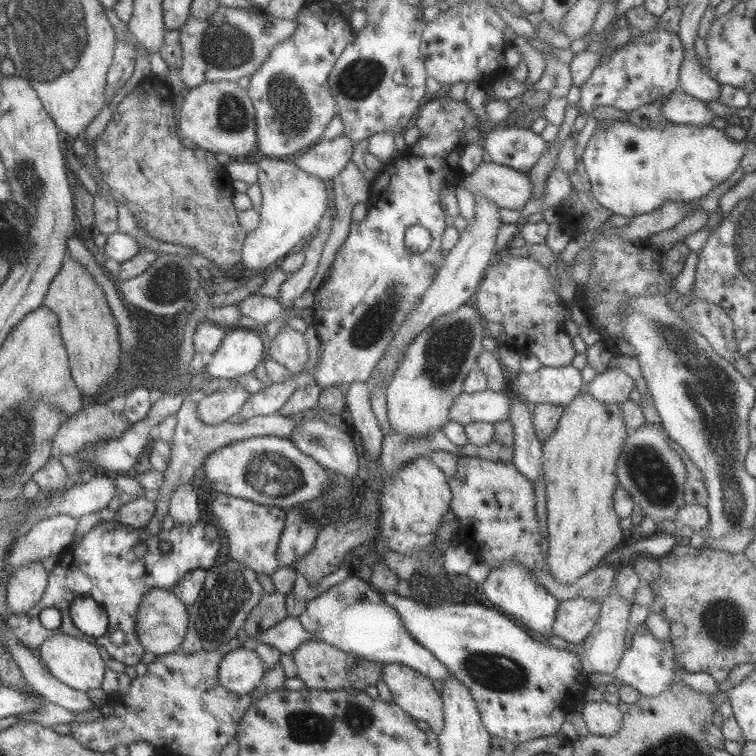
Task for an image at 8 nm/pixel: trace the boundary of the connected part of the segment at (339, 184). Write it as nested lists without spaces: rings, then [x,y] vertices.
[[[353,161],[342,169],[333,179],[335,192],[336,217],[333,218],[333,226],[328,240],[323,247],[323,253],[319,260],[317,273],[311,280],[309,292],[317,291],[329,277],[329,270],[341,244],[346,240],[347,234],[352,228],[352,208],[358,202],[368,203],[371,193],[371,185],[362,175]]]

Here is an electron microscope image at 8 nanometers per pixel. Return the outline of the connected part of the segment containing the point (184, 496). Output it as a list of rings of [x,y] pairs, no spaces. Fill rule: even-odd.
[[[191,482],[180,485],[172,493],[169,516],[176,524],[196,524],[200,520],[200,504]]]

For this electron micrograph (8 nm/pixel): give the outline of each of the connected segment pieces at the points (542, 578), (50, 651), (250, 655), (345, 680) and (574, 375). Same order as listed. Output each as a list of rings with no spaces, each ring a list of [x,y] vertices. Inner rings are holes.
[[[606,562],[605,565],[599,564],[593,570],[568,585],[560,584],[555,576],[541,571],[534,571],[533,578],[559,601],[586,597],[593,598],[600,603],[614,584],[616,572],[617,569]]]
[[[58,633],[56,636],[47,638],[39,646],[37,653],[42,657],[44,664],[52,673],[52,676],[55,676],[65,685],[84,692],[100,688],[107,666],[100,653],[98,653],[97,645],[80,640],[80,638],[76,638],[75,636]]]
[[[240,646],[225,654],[219,667],[219,681],[233,693],[250,695],[261,684],[267,671],[255,649]]]
[[[316,638],[303,642],[292,654],[297,666],[297,676],[308,689],[338,690],[356,688],[361,691],[380,682],[385,663],[366,660],[329,645]]]
[[[542,365],[532,374],[518,373],[516,387],[509,385],[507,392],[514,392],[532,407],[538,403],[564,407],[583,392],[584,383],[581,370],[573,365],[558,368]]]

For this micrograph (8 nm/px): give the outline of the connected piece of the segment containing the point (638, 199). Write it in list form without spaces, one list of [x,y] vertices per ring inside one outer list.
[[[606,120],[605,125],[600,125],[592,133],[592,136],[585,147],[582,162],[584,163],[585,171],[588,173],[589,182],[591,183],[590,192],[593,193],[596,200],[600,202],[602,206],[605,206],[605,208],[609,208],[613,213],[633,218],[634,216],[638,216],[640,214],[650,214],[659,210],[666,201],[682,199],[685,201],[693,201],[701,197],[705,197],[710,190],[714,190],[716,186],[720,187],[725,180],[728,180],[728,178],[730,178],[730,176],[739,169],[740,160],[742,160],[742,156],[744,156],[744,152],[746,152],[746,146],[748,146],[748,139],[745,138],[737,141],[736,138],[728,137],[726,133],[724,133],[724,129],[718,129],[712,127],[712,125],[670,123],[663,129],[645,129],[641,126],[636,126],[636,124],[632,124],[630,121]]]

